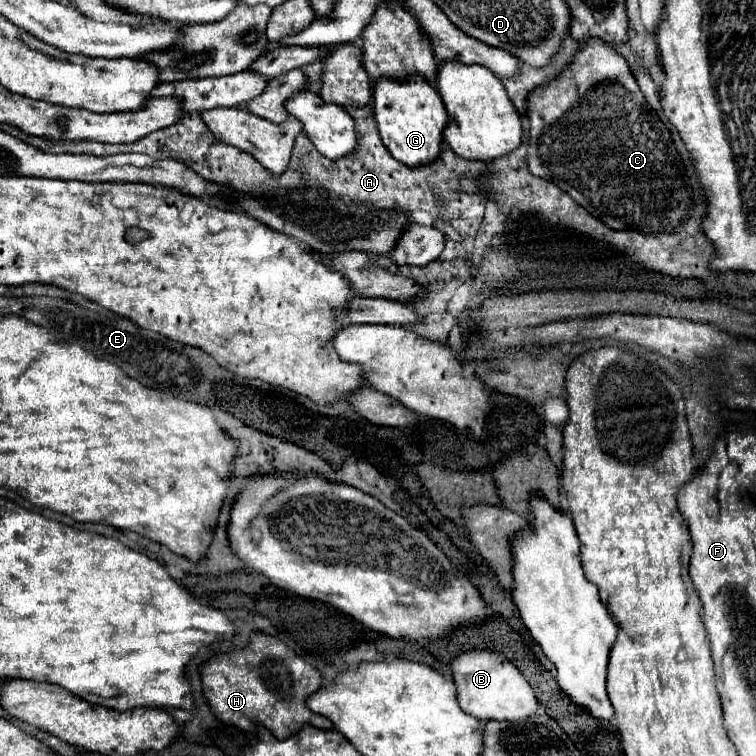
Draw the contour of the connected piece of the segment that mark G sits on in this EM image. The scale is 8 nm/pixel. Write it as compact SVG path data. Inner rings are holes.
M420 77L398 83L392 79L380 79L374 85L374 117L378 123L378 133L386 149L394 159L408 167L420 167L432 163L442 153L442 129L446 129L448 115L444 103L434 87Z

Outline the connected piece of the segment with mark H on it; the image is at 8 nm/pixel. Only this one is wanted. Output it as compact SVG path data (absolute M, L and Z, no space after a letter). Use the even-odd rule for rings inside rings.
M254 631L248 639L248 643L240 649L232 649L224 655L212 657L206 663L200 665L200 677L202 677L202 687L204 687L204 697L210 705L210 709L214 711L214 715L220 721L226 721L242 731L254 731L254 723L264 725L272 735L276 735L278 739L286 739L292 733L298 733L302 725L310 723L314 727L320 729L332 729L332 723L316 713L312 713L306 707L306 697L312 695L314 691L318 691L318 687L322 685L322 677L320 673L306 663L304 659L300 659L294 651L290 651L280 639L262 633L262 631Z

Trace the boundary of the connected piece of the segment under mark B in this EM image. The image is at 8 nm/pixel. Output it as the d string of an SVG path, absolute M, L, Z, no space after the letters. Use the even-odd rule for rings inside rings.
M488 649L462 651L450 661L450 669L452 669L452 681L456 685L458 705L468 715L474 715L482 721L486 719L524 721L530 715L536 715L538 701L534 697L532 687L528 685L524 675L500 653Z

